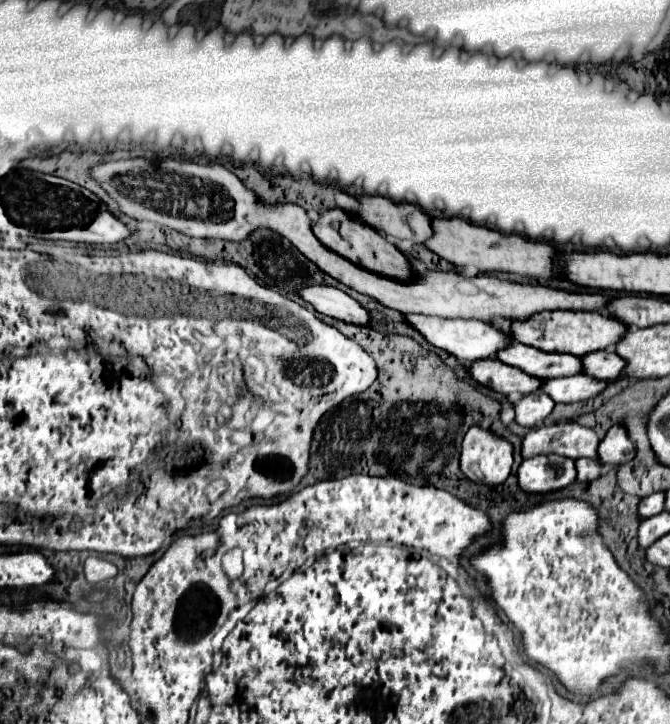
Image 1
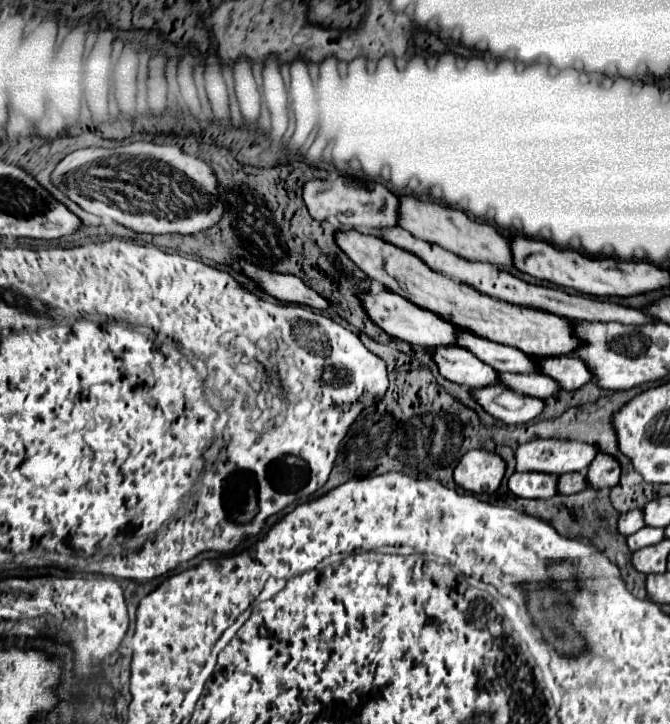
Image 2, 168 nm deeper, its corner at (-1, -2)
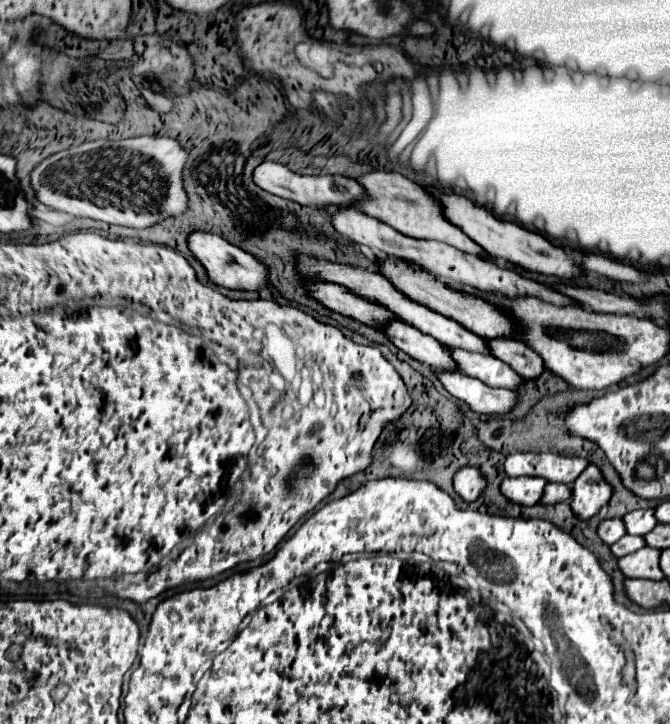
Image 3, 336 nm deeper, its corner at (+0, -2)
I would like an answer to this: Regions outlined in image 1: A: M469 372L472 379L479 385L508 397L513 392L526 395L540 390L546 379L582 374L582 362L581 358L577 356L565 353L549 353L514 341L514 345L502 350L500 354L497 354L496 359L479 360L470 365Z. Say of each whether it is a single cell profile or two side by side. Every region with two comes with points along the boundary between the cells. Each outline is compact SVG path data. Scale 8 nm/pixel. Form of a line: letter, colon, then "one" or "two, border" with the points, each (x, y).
A: two, border (496, 359), (521, 369), (545, 379)

